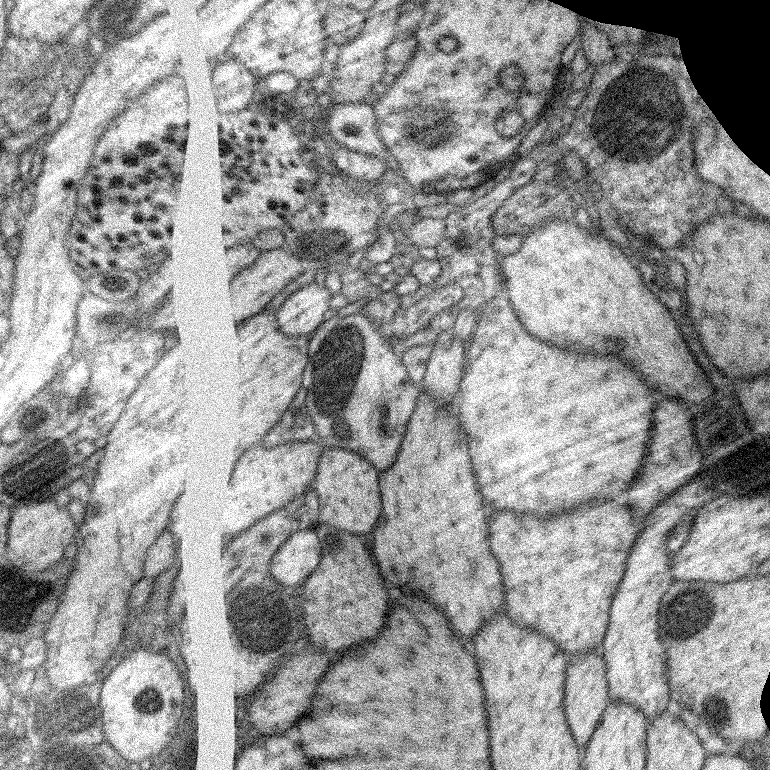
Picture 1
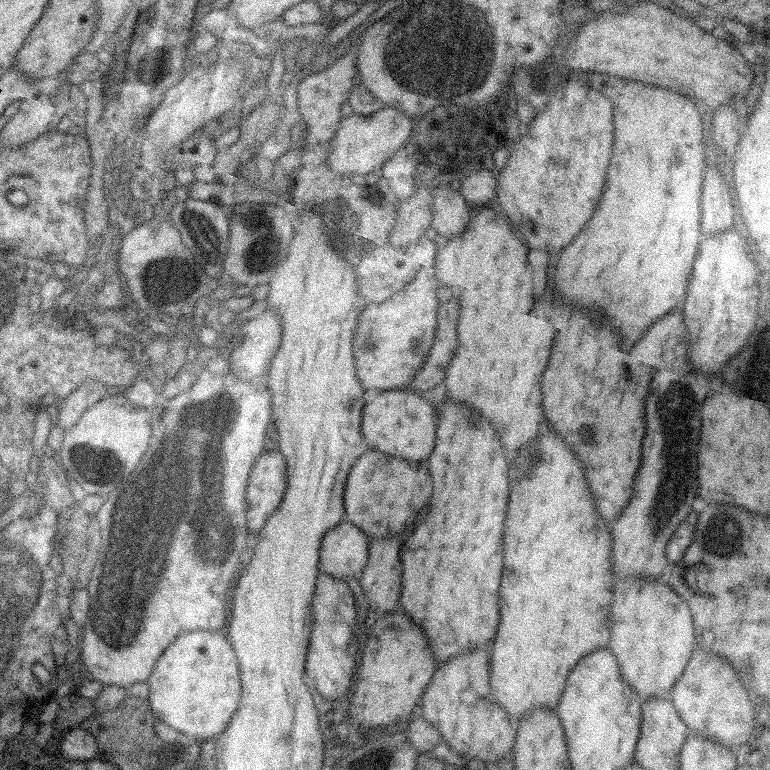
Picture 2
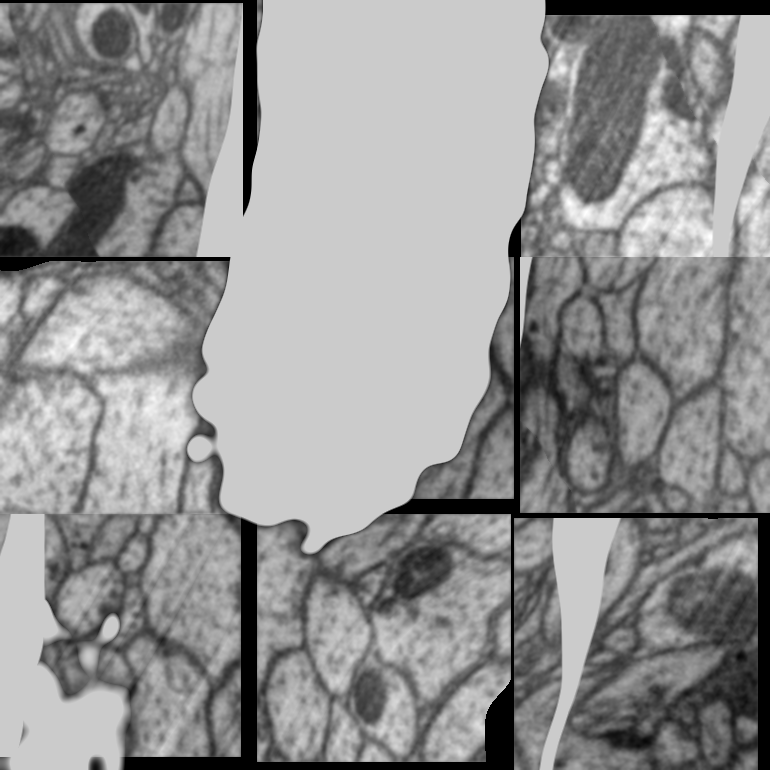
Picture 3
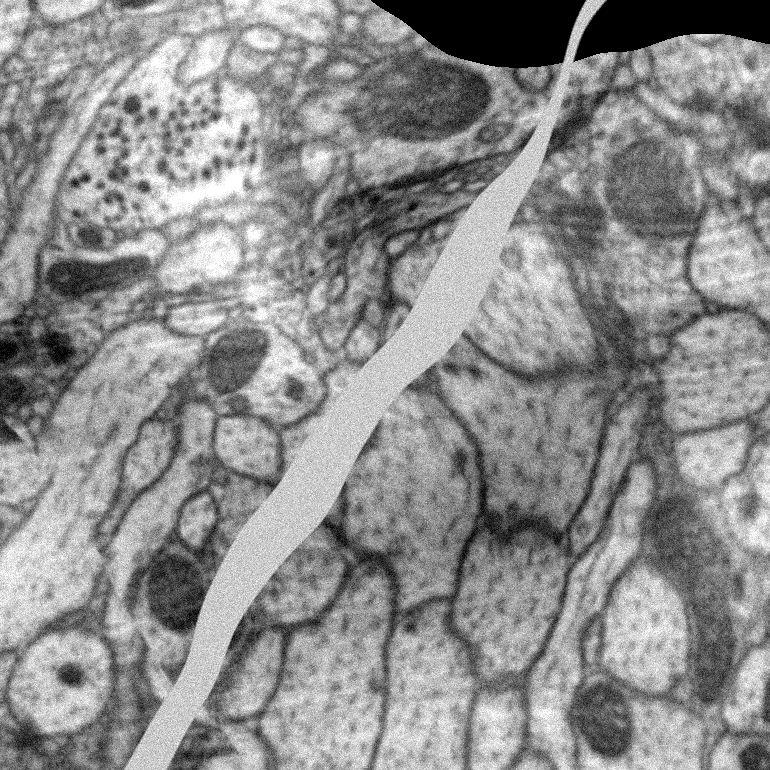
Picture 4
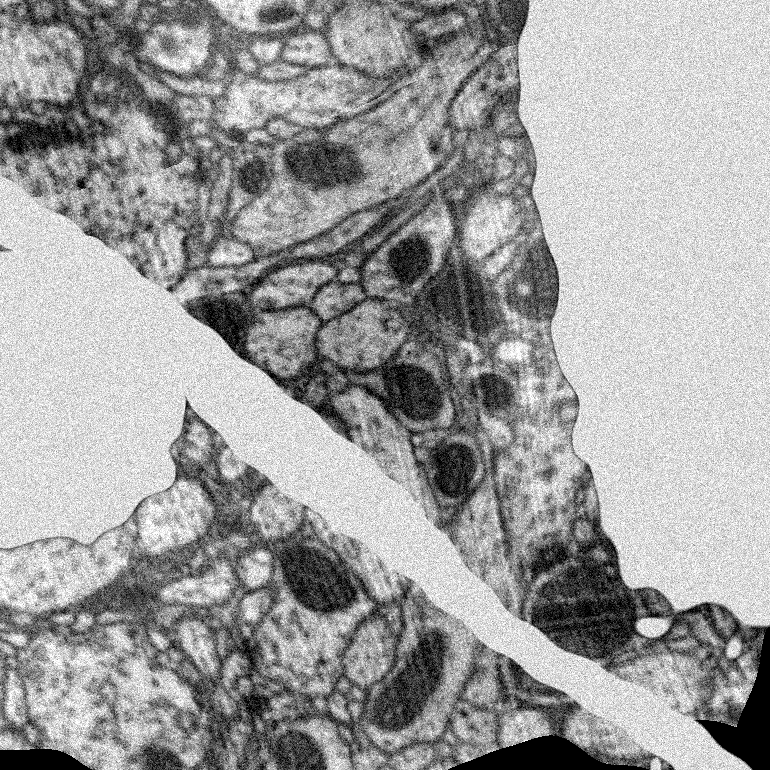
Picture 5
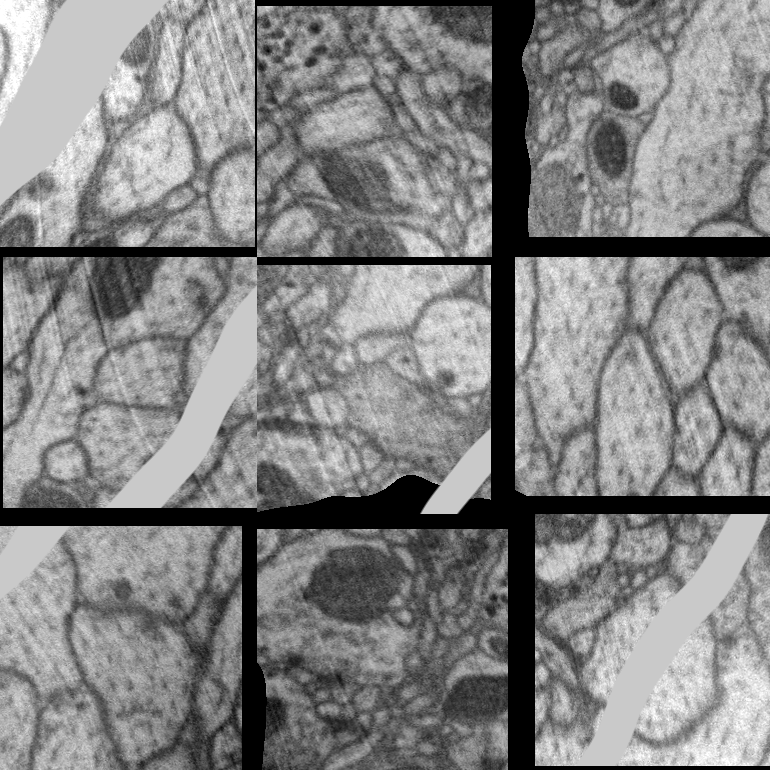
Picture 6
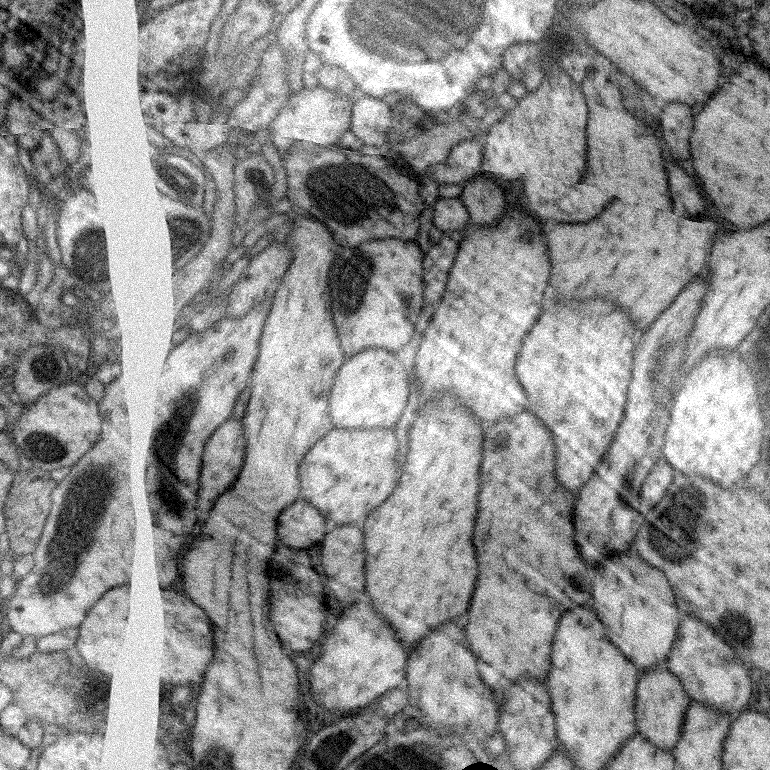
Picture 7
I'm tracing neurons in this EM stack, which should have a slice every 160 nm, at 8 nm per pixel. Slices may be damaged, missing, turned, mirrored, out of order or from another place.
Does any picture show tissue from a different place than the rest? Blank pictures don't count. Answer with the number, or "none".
5

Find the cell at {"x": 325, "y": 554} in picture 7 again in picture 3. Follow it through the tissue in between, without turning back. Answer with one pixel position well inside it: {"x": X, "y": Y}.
{"x": 619, "y": 336}

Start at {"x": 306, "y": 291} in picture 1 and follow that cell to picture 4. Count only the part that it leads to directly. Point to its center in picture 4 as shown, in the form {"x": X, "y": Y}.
{"x": 193, "y": 320}

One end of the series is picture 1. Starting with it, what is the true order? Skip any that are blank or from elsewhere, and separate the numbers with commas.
1, 4, 6, 7, 2, 3

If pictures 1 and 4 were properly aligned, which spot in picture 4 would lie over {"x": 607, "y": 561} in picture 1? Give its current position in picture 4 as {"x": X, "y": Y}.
{"x": 537, "y": 631}

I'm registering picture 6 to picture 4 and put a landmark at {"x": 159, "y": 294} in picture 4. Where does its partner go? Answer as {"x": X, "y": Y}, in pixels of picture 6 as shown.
{"x": 270, "y": 195}

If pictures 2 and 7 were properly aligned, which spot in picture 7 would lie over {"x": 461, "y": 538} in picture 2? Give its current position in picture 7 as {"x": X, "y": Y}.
{"x": 433, "y": 490}

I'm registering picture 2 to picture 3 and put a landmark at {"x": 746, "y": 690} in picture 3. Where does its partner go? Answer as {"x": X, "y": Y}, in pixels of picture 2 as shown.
{"x": 467, "y": 142}

